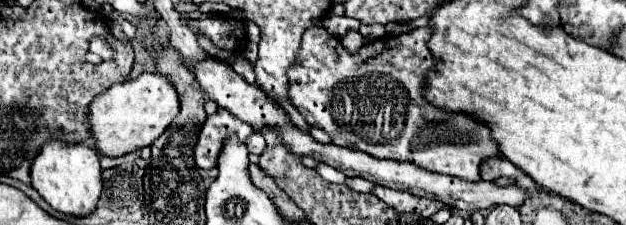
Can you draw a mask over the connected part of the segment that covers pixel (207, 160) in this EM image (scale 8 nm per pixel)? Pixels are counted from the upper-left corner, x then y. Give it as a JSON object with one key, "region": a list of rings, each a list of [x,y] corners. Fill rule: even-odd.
{"region":[[[219,108],[217,114],[209,116],[201,128],[201,134],[199,134],[199,138],[195,142],[195,150],[193,150],[193,158],[195,158],[197,168],[203,168],[203,170],[215,168],[215,162],[217,162],[217,156],[223,148],[225,136],[235,134],[235,132],[237,132],[239,140],[245,142],[245,138],[253,130],[251,130],[251,126],[247,126],[245,122],[239,122],[235,116],[231,116],[223,108]]]}

